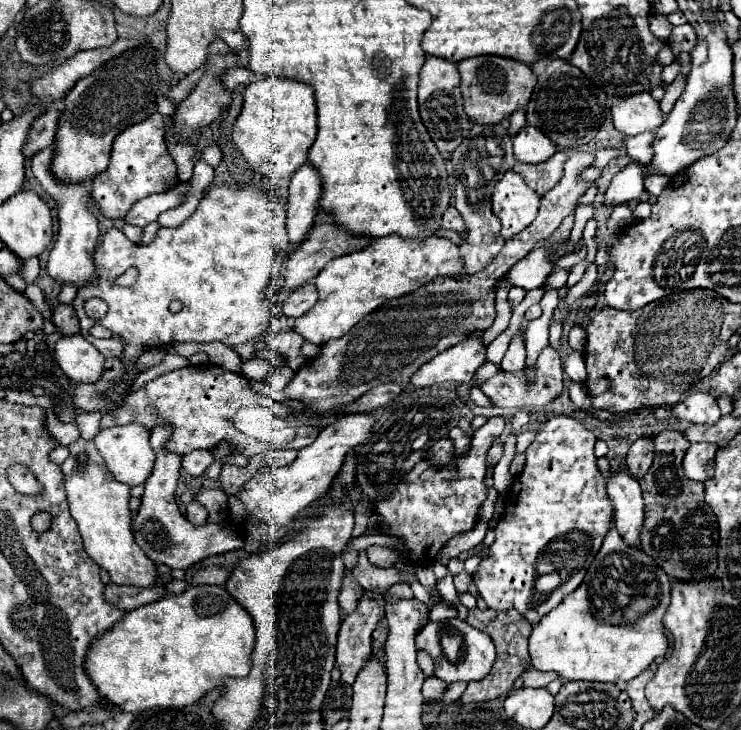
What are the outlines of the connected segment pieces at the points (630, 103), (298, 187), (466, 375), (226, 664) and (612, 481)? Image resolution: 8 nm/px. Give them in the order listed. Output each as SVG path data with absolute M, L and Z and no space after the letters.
M647 92L625 98L615 96L611 102L611 116L615 128L627 136L641 132L657 132L657 128L665 120L659 110L659 102L653 100Z
M305 162L289 184L287 234L293 246L299 244L299 240L303 240L303 236L311 230L317 216L315 200L319 200L319 176L315 176L315 172L311 172L311 164Z
M479 338L463 340L447 352L437 354L433 360L423 364L413 376L411 384L415 388L429 388L433 384L441 384L447 380L455 382L471 382L477 368L485 362L485 346Z
M187 586L181 596L165 596L153 604L127 612L113 628L97 636L85 658L85 670L99 694L121 712L149 708L183 708L221 684L225 676L247 676L255 628L247 610L221 586Z
M615 472L607 480L607 494L615 508L615 526L621 538L631 548L641 548L639 534L645 520L645 504L639 482L629 474Z

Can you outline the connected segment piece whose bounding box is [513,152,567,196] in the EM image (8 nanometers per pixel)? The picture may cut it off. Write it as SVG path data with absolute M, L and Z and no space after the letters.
M557 152L543 164L515 164L513 170L519 172L523 180L527 180L529 188L533 188L539 196L545 196L561 180L565 160L565 152Z

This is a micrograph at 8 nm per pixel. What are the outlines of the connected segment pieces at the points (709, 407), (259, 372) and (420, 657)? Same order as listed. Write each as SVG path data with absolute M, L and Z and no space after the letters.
M707 392L689 394L687 400L675 408L675 414L691 424L705 424L705 426L717 424L721 418L715 398L707 396Z
M249 358L241 362L241 372L251 380L263 380L271 372L271 364L263 358Z
M419 650L417 652L417 664L419 664L419 668L423 670L423 674L429 678L429 676L433 676L433 660L431 660L431 656L425 652L425 650Z

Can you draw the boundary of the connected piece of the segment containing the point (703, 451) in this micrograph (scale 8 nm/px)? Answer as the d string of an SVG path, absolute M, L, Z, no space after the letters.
M691 444L683 460L685 476L697 482L705 482L707 478L711 478L713 464L715 464L715 452L717 452L717 446L713 444Z

